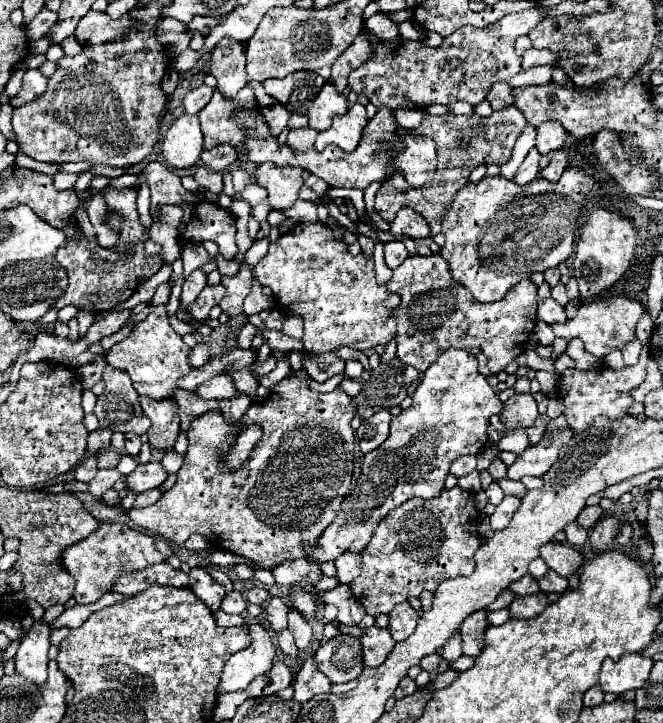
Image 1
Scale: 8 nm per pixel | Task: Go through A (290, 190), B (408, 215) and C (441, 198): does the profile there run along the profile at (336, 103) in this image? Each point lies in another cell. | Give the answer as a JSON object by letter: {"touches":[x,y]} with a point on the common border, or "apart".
{"A":"apart","B":"apart","C":"apart"}

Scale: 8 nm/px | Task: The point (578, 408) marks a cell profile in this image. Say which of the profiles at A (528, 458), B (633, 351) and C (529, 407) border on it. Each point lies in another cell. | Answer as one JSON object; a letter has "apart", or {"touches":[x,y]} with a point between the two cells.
{"A":{"touches":[567,423]},"B":{"touches":[637,359]},"C":"apart"}

